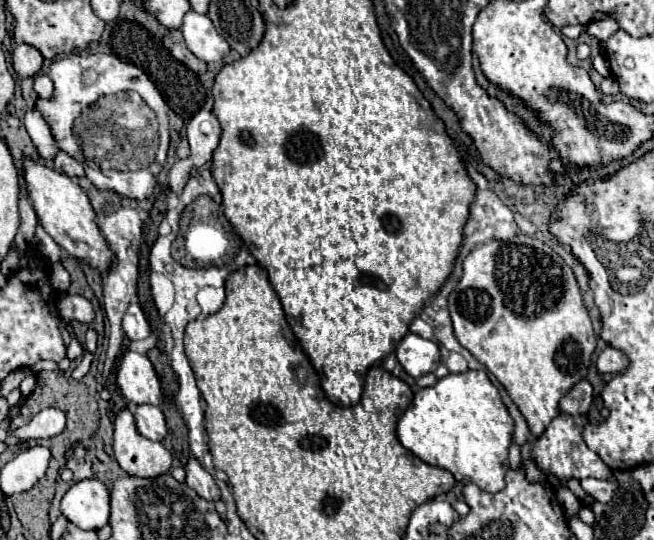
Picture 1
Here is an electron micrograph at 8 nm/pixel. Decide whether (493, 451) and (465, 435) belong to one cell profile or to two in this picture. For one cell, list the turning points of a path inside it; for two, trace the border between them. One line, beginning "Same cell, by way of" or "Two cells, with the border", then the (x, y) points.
Same cell, by way of (484, 449)

